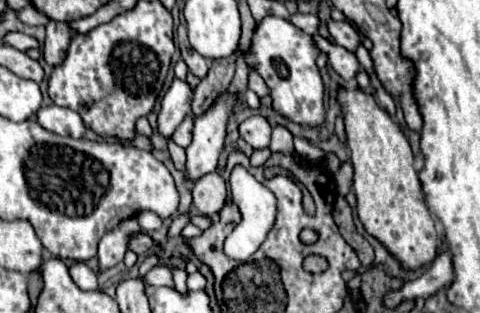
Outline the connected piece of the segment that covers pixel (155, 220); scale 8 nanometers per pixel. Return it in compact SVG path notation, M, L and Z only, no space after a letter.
M142 212L138 220L140 220L140 226L144 228L144 232L154 232L162 226L162 218L158 214L152 214L152 212Z

